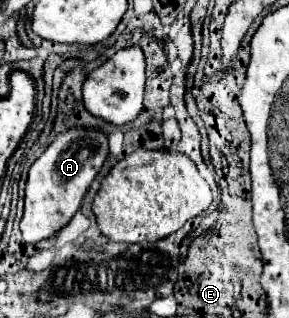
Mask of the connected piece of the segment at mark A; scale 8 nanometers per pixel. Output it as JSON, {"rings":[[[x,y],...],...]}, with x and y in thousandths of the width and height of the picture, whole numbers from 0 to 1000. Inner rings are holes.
{"rings":[[[242,406],[208,418],[173,462],[118,506],[97,538],[90,619],[83,619],[83,682],[69,695],[76,752],[90,764],[131,764],[194,739],[249,682],[256,632],[284,632],[318,563],[339,550],[353,513],[374,494],[374,431],[353,412],[263,412]]]}

